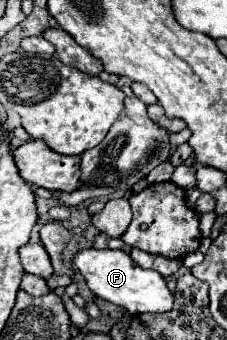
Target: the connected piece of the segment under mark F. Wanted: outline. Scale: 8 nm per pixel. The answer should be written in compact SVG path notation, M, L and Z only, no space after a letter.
M85 249L75 257L75 267L85 277L87 287L101 299L125 307L131 315L141 313L167 313L173 309L173 293L167 289L165 279L153 269L141 269L123 251L113 249Z

